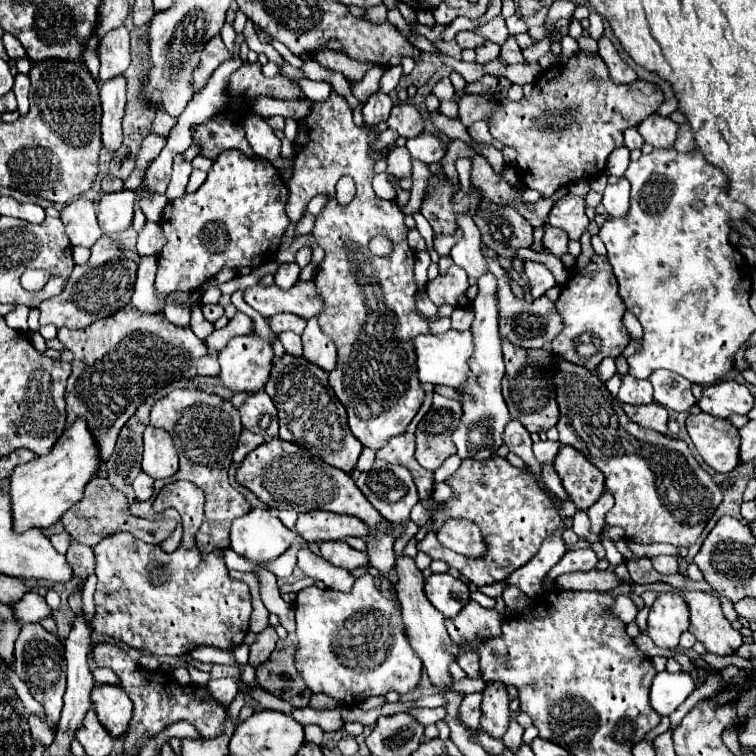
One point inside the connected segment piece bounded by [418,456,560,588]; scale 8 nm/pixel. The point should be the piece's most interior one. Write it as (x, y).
(515, 516)

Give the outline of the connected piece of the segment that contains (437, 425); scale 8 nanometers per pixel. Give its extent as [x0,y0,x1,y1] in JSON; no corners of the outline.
[416,394,462,470]

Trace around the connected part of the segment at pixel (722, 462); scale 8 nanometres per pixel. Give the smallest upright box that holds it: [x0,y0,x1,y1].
[686,412,740,472]

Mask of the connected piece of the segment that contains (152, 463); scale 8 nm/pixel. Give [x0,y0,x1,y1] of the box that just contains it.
[142,426,178,478]

